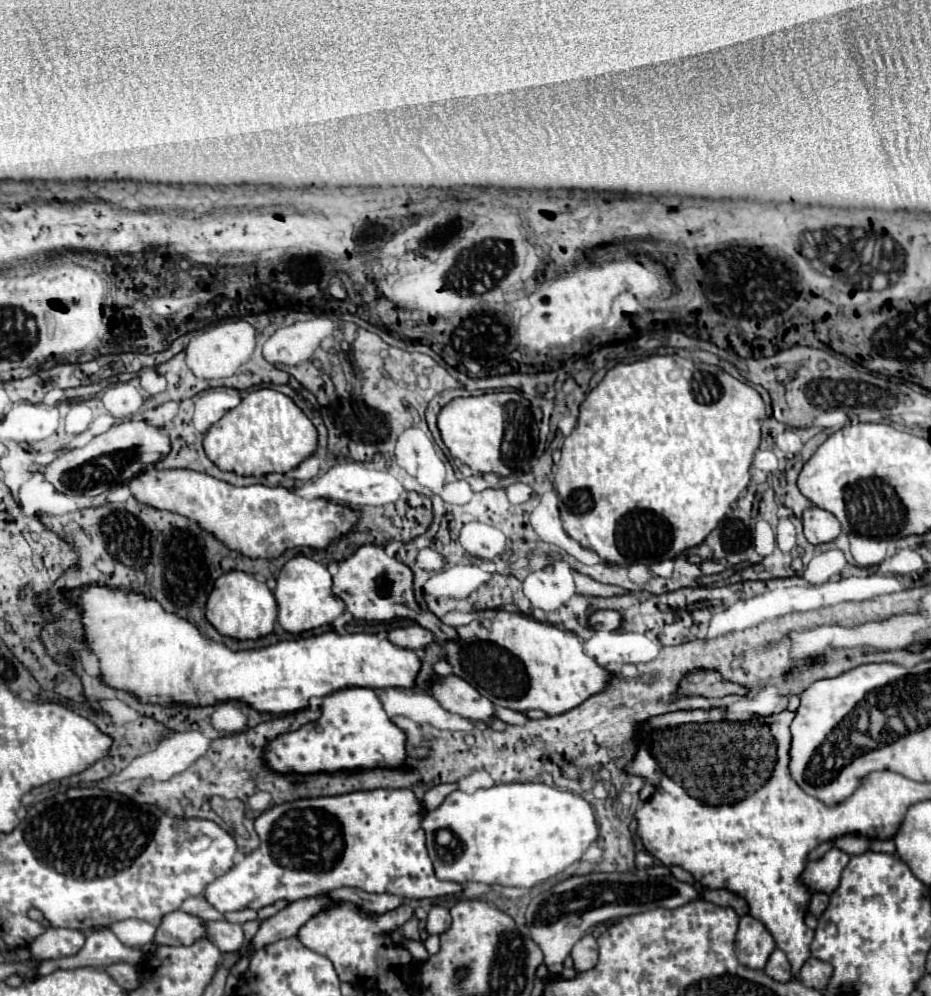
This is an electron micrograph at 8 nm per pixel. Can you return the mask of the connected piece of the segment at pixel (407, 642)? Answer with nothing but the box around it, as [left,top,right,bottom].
[388,624,434,650]

